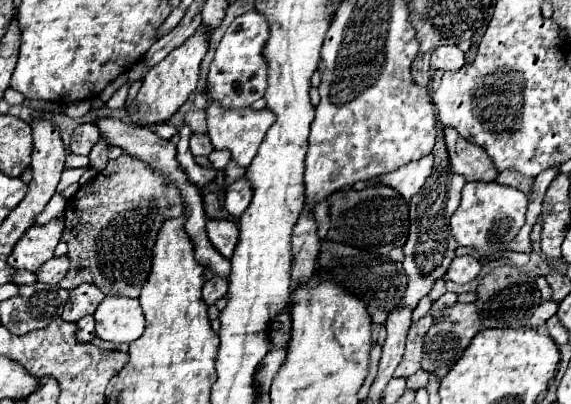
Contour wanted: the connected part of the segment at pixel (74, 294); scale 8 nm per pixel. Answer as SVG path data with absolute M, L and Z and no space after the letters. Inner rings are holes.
M80 285L76 289L70 291L70 297L66 301L66 307L64 307L64 321L80 321L82 317L86 315L92 315L96 311L96 307L102 303L104 299L104 293L96 287L96 285Z

